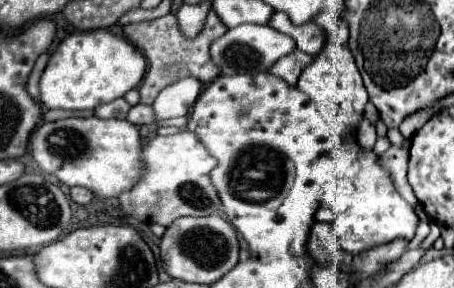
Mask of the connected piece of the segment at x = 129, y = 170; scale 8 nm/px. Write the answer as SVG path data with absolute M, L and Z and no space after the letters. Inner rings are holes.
M70 117L54 123L40 123L32 131L28 147L44 173L54 175L68 187L86 187L100 199L118 197L142 175L140 133L126 119Z

